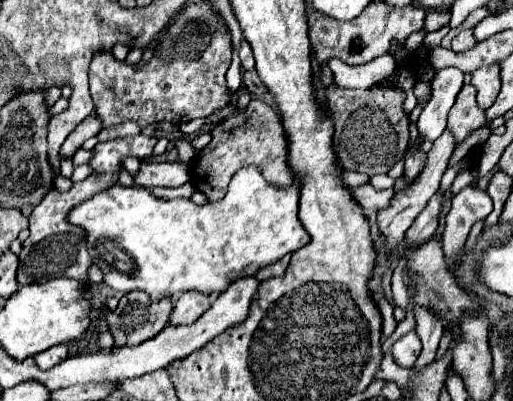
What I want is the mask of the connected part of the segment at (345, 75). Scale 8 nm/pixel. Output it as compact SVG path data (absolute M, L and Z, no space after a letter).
M385 53L383 57L375 57L375 61L369 61L367 65L347 65L339 59L333 59L329 63L329 69L333 71L335 83L339 87L351 87L351 89L367 89L371 85L381 83L393 71L397 69L395 55Z

